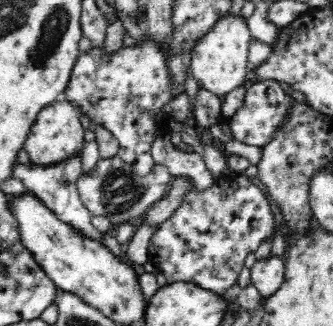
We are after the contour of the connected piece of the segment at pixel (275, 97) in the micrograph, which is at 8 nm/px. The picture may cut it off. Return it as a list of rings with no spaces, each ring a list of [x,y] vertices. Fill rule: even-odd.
[[[258,81],[247,88],[244,103],[231,119],[227,119],[227,124],[231,127],[235,140],[262,147],[273,138],[273,134],[281,128],[283,122],[289,121],[289,112],[295,106],[295,102],[296,100],[281,88],[279,82],[264,81],[261,83]]]

